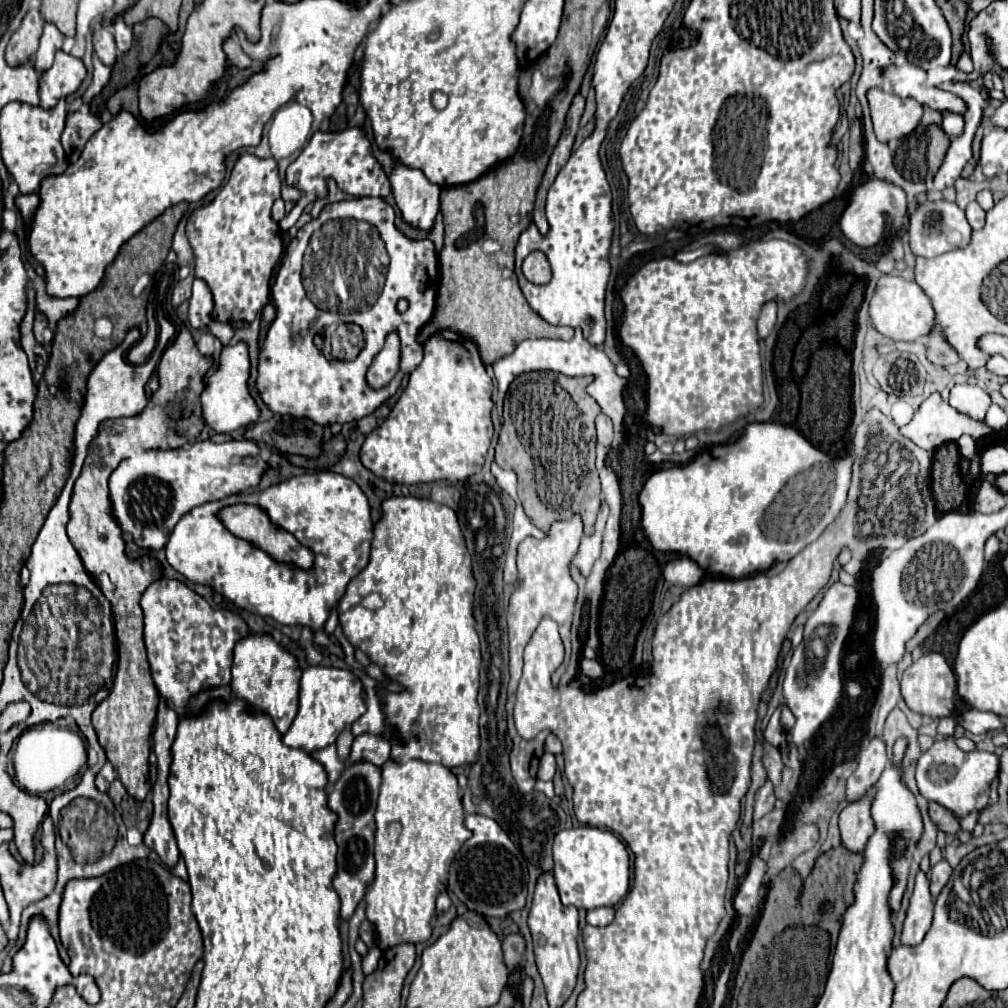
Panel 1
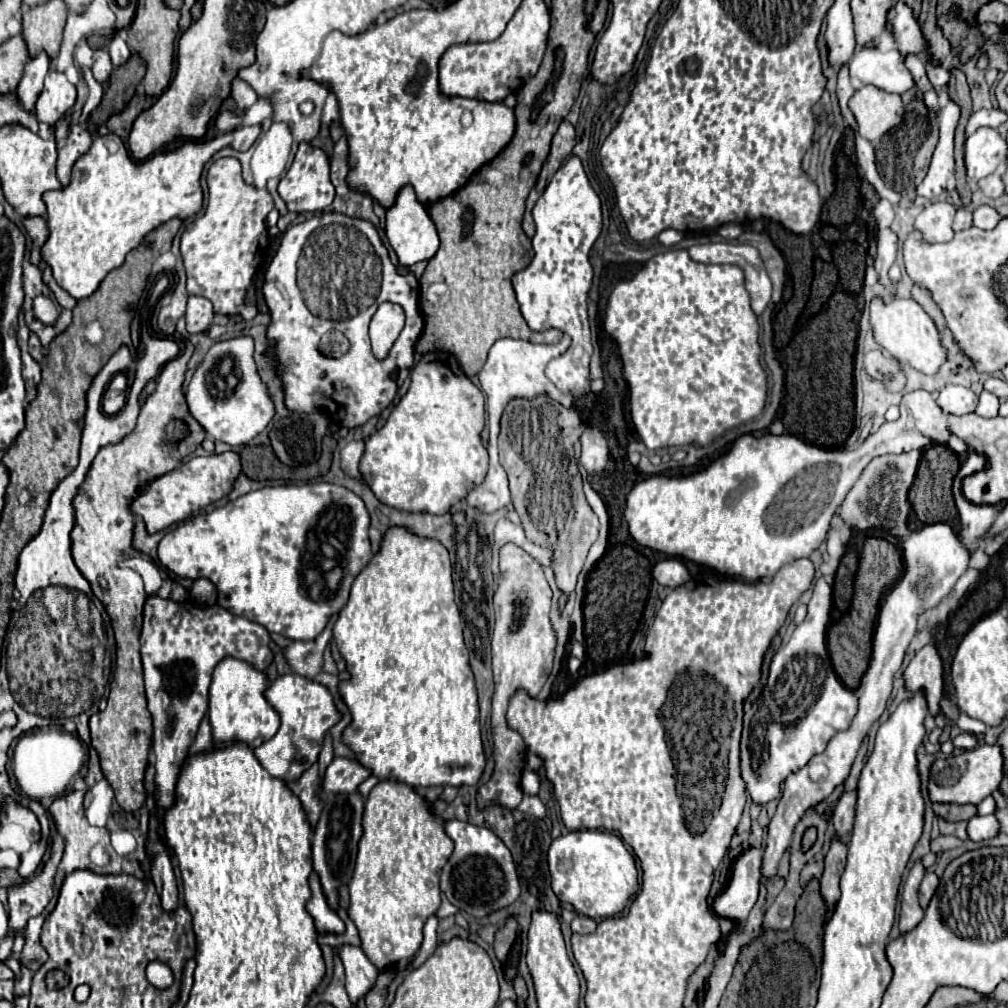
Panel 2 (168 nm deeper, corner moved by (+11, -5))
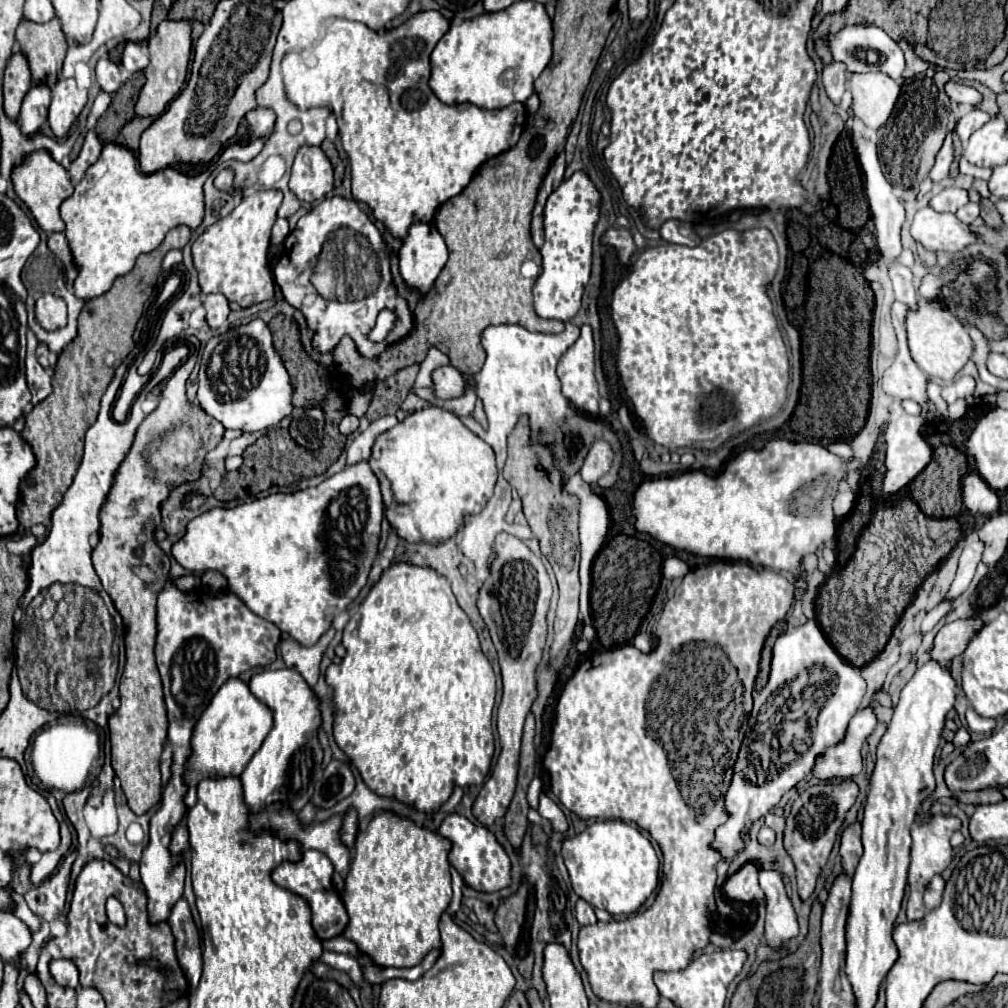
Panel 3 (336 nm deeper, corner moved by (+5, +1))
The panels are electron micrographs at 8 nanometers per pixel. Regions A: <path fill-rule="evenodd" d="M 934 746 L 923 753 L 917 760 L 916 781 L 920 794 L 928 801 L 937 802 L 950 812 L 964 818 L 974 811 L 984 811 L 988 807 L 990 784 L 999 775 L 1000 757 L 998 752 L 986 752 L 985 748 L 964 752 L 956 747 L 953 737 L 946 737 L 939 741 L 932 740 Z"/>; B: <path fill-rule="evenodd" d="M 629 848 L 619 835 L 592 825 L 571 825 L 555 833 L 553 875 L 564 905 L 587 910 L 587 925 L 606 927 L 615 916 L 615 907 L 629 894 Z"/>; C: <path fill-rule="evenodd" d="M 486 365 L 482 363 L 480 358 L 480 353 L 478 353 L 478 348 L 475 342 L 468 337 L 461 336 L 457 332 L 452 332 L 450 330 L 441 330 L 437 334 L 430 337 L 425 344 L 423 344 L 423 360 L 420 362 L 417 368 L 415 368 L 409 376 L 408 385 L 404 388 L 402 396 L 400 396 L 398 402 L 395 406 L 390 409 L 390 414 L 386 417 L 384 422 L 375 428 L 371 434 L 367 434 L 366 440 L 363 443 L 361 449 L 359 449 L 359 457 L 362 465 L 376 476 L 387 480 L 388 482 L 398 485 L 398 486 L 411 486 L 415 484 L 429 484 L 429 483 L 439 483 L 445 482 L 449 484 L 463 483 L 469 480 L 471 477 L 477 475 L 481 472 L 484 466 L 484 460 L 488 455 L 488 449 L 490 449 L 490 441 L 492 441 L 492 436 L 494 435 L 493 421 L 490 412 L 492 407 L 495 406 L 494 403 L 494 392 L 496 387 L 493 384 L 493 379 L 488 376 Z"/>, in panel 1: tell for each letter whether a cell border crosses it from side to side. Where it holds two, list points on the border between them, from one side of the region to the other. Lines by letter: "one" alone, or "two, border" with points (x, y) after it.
A: one
B: two, border (614, 907), (601, 906), (587, 911)
C: one

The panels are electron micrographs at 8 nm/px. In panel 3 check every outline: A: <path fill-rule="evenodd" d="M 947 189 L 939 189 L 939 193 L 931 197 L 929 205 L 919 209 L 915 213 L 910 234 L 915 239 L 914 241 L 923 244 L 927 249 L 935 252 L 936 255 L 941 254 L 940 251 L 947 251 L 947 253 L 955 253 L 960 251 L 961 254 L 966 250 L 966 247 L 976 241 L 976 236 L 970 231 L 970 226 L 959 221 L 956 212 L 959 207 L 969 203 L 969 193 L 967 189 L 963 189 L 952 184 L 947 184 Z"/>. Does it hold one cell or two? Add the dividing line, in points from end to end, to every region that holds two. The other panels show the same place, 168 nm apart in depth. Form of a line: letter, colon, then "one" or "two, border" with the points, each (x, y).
A: two, border (929, 205), (937, 210), (949, 211), (955, 214)

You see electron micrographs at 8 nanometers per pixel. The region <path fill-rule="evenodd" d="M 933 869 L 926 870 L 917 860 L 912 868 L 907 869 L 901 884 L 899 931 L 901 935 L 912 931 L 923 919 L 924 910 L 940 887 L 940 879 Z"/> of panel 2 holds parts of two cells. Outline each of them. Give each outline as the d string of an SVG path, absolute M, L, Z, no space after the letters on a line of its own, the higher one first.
M917 860L912 868L907 869L907 873L905 873L903 884L901 884L901 915L898 918L901 935L912 931L923 919L924 910L918 903L918 891L925 873L926 869L920 860Z
M933 869L926 870L918 891L918 903L923 910L927 909L929 901L933 898L936 890L940 887L940 879Z

